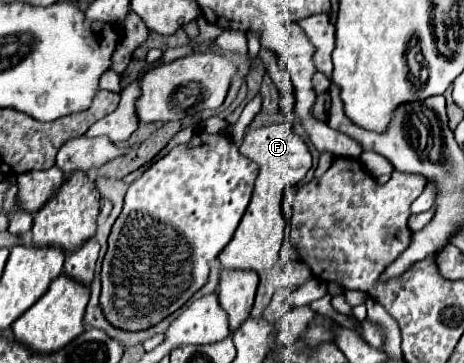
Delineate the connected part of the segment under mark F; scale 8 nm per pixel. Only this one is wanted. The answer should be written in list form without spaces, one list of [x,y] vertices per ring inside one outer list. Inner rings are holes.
[[[280,121],[272,125],[262,125],[262,127],[252,127],[246,135],[244,141],[240,143],[240,153],[258,163],[260,171],[254,181],[254,191],[252,199],[246,207],[246,213],[230,239],[230,243],[222,249],[218,255],[222,267],[226,269],[250,269],[250,271],[264,271],[274,267],[278,261],[278,251],[282,245],[284,229],[286,229],[286,219],[282,215],[282,193],[290,185],[298,185],[298,181],[304,179],[312,165],[312,157],[308,153],[306,143],[292,131],[290,123]]]

